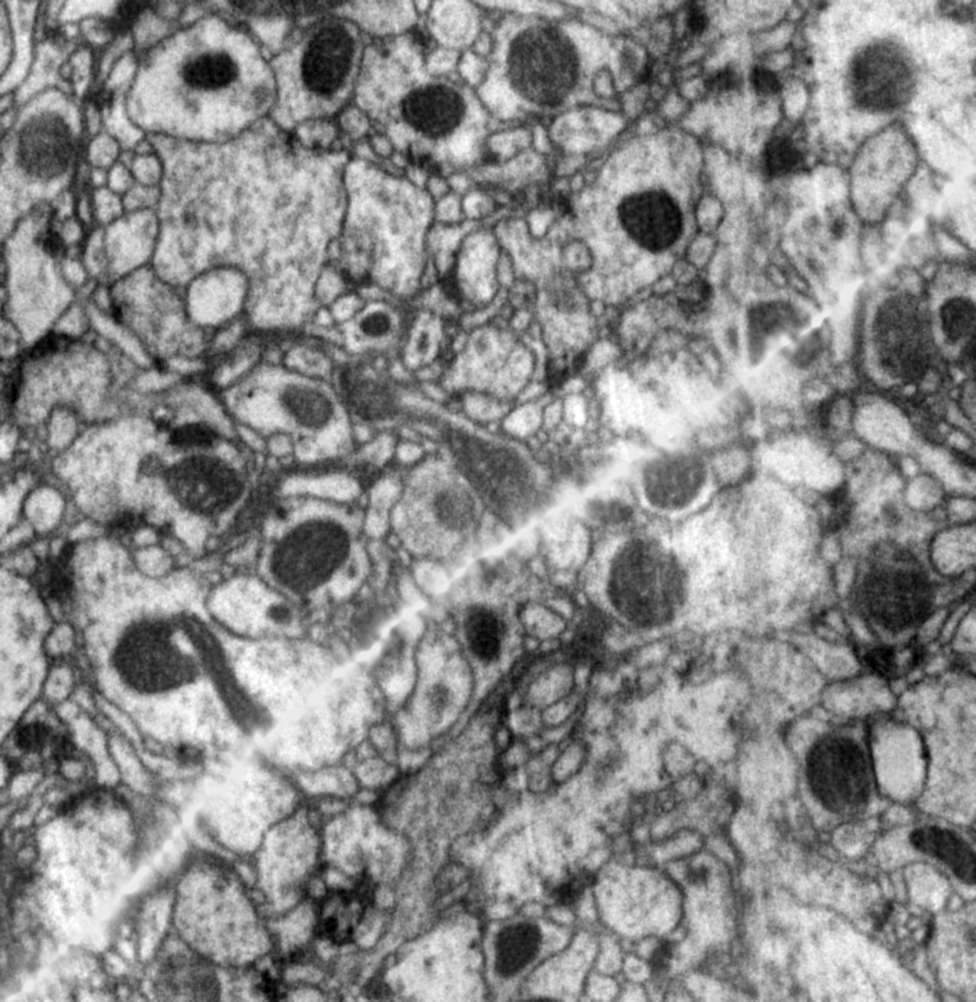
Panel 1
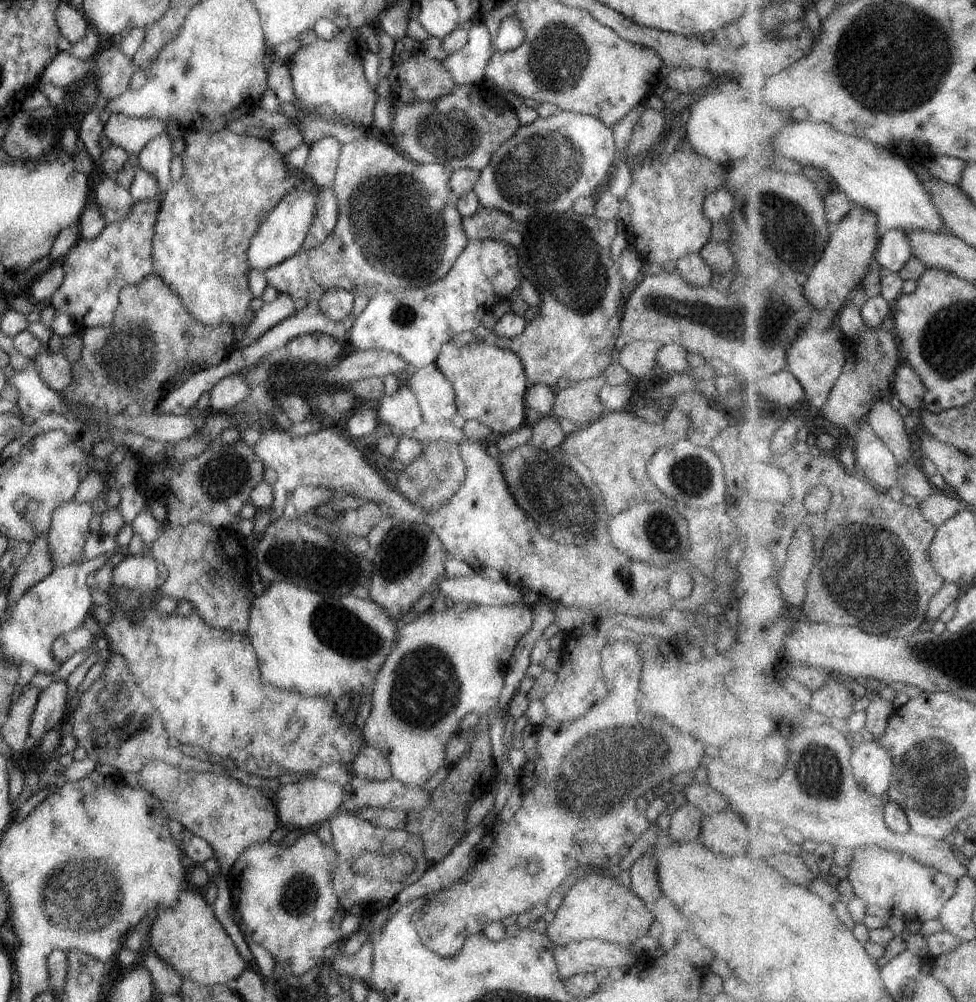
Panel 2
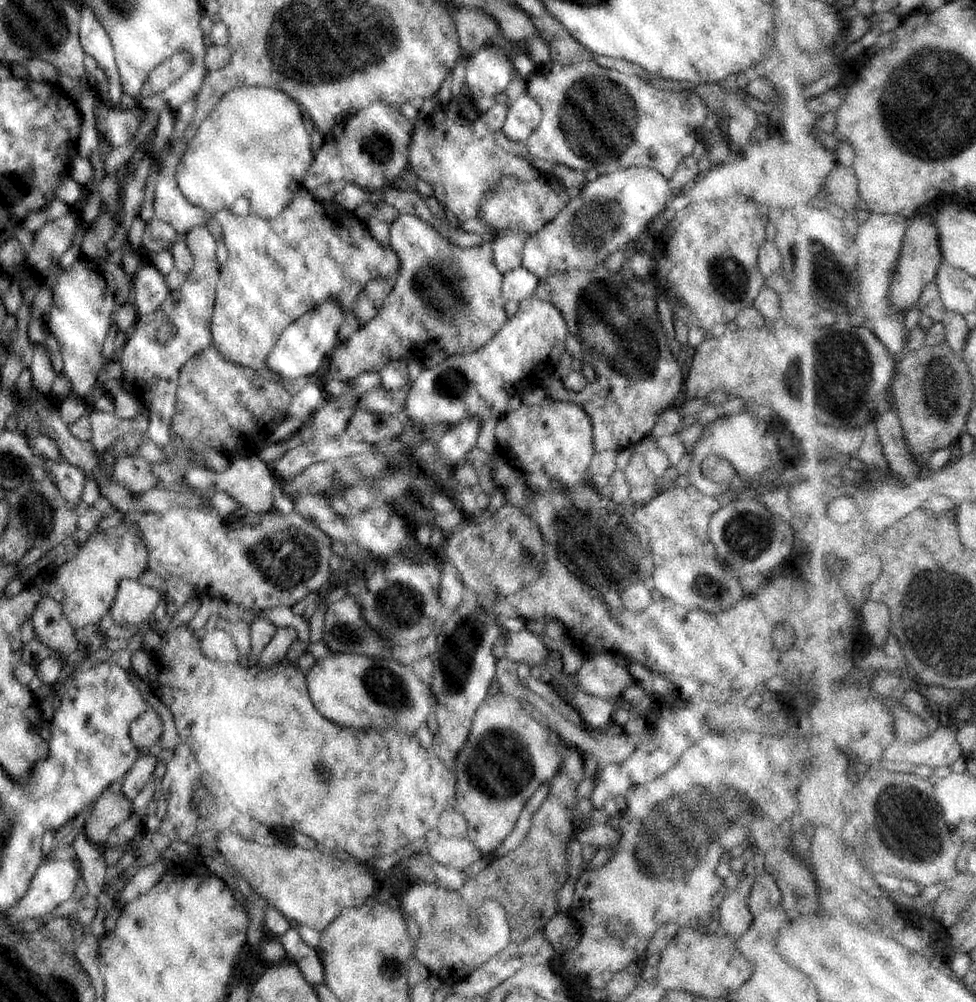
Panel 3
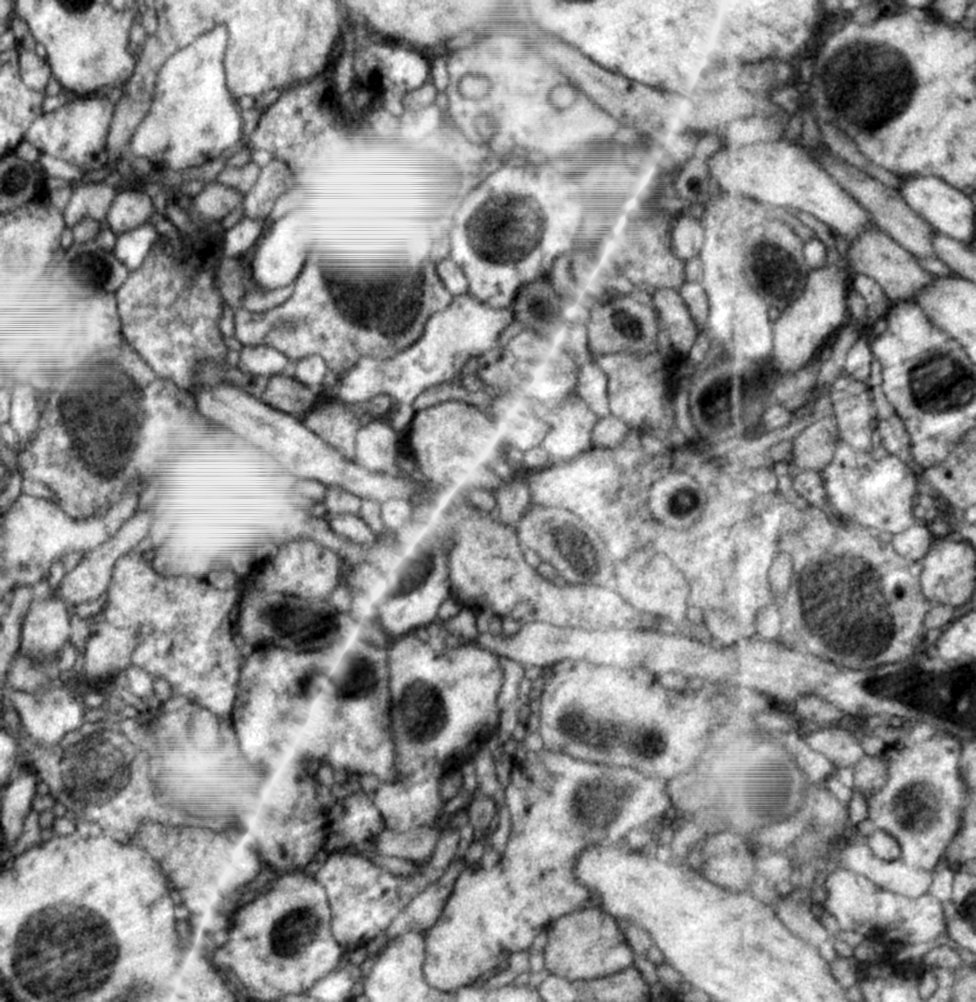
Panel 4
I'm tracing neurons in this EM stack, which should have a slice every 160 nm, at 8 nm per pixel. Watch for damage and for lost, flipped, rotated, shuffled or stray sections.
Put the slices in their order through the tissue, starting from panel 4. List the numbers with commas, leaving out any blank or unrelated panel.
4, 2, 3, 1

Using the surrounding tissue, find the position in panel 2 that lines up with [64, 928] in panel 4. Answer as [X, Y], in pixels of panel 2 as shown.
[82, 868]

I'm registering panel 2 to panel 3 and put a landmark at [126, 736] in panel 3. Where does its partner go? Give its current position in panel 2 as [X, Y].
[51, 648]

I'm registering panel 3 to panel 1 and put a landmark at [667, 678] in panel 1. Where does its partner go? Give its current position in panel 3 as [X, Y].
[736, 739]

